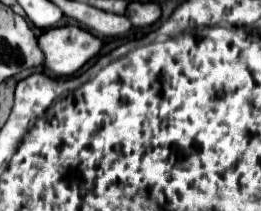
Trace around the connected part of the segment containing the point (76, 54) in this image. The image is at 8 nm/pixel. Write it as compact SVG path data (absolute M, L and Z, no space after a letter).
M80 26L50 28L38 38L38 42L46 56L44 66L56 76L72 76L104 46L98 36Z

